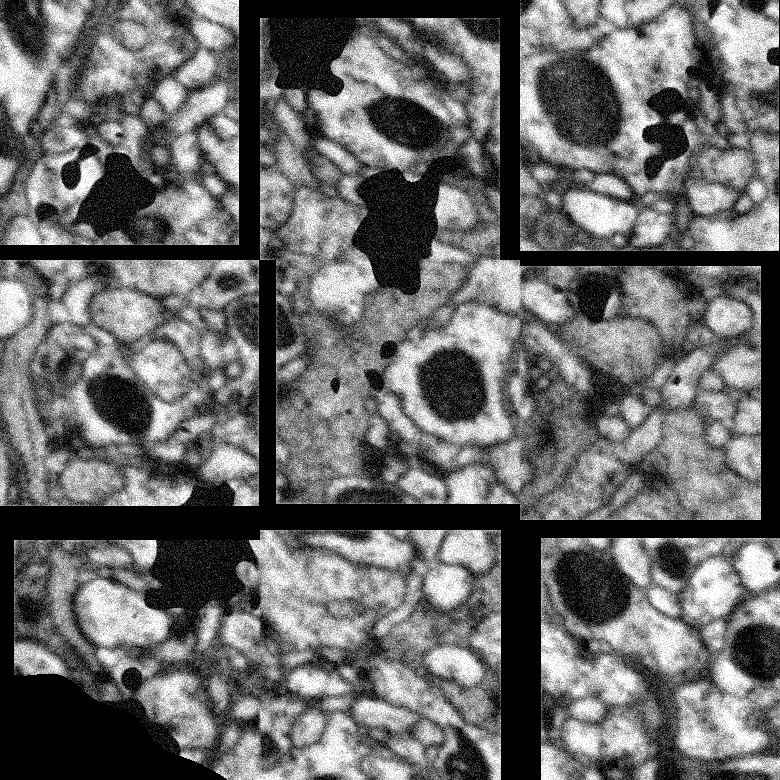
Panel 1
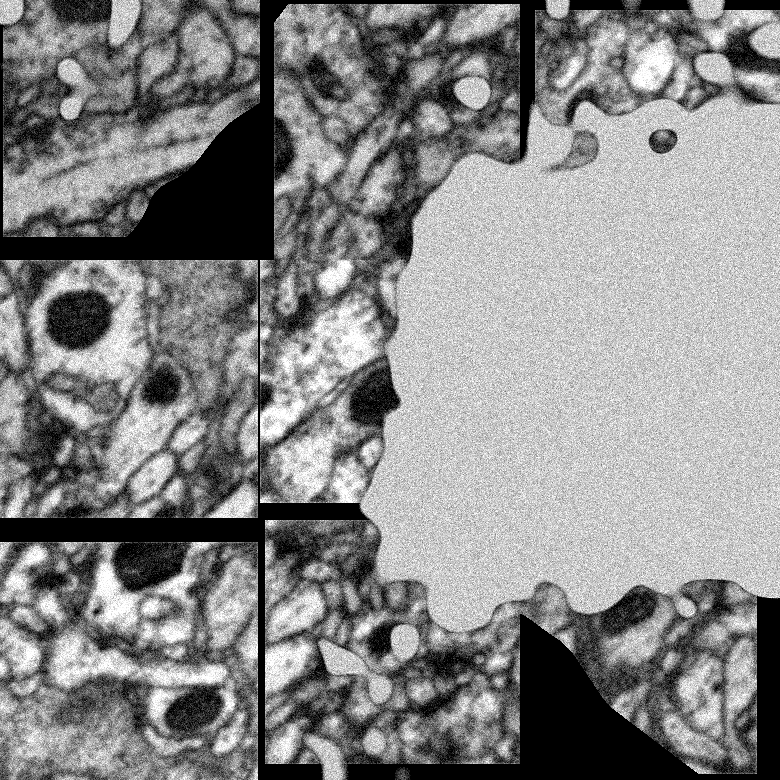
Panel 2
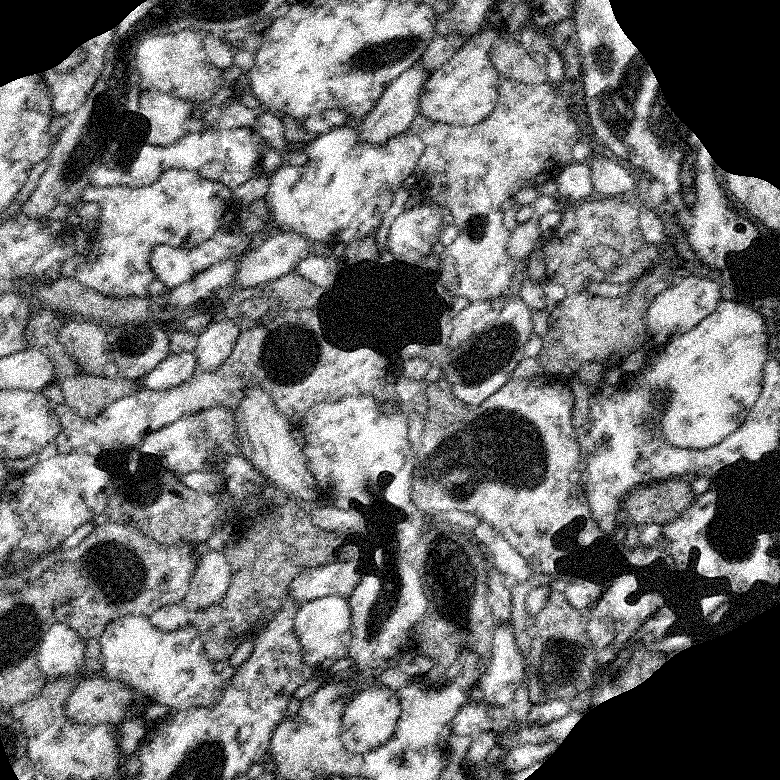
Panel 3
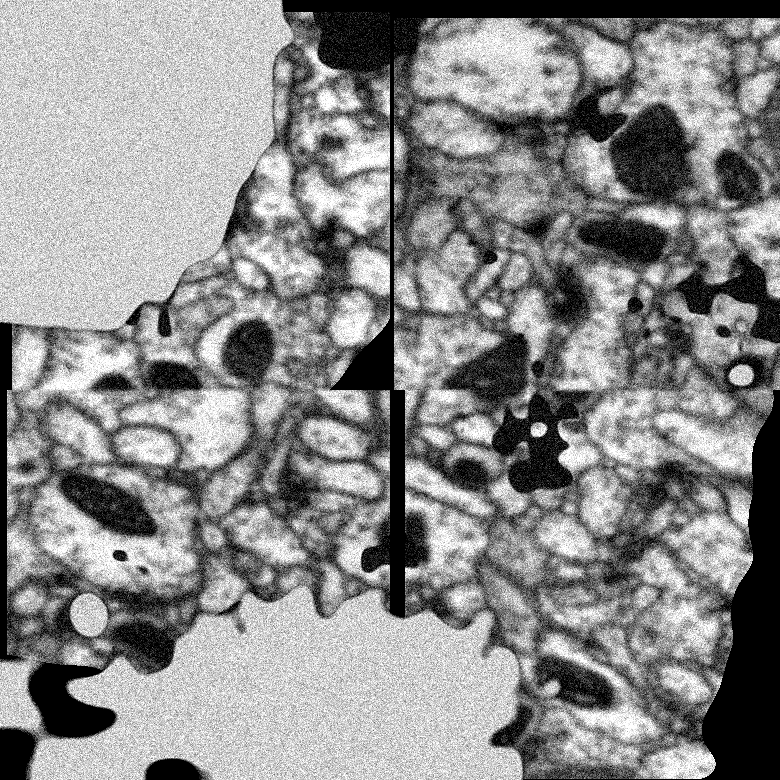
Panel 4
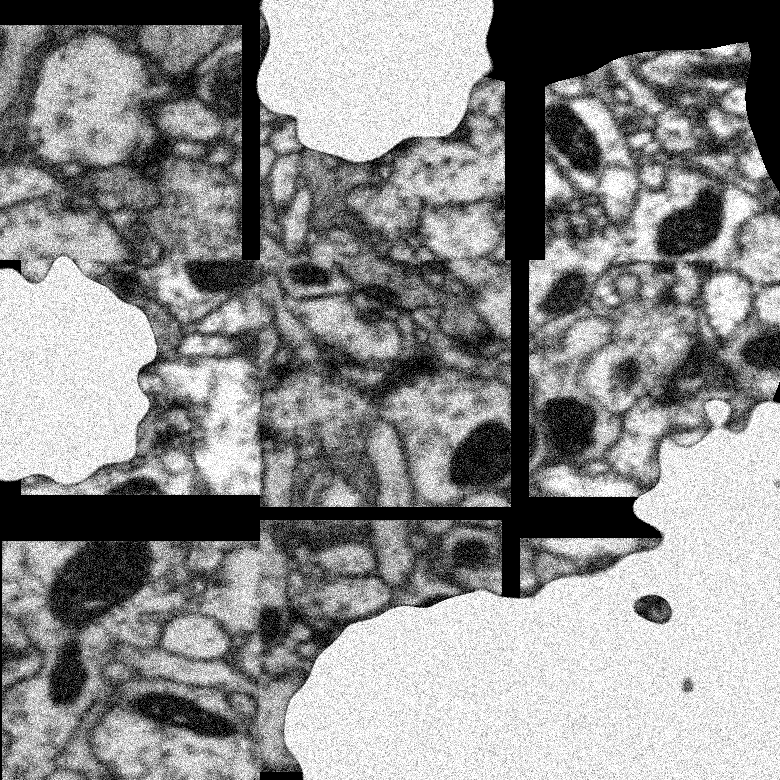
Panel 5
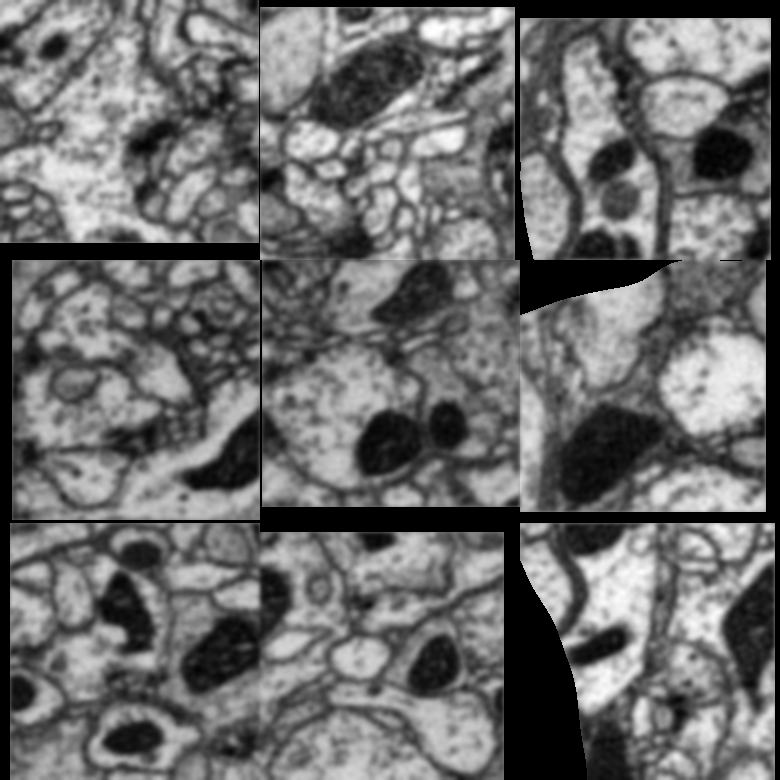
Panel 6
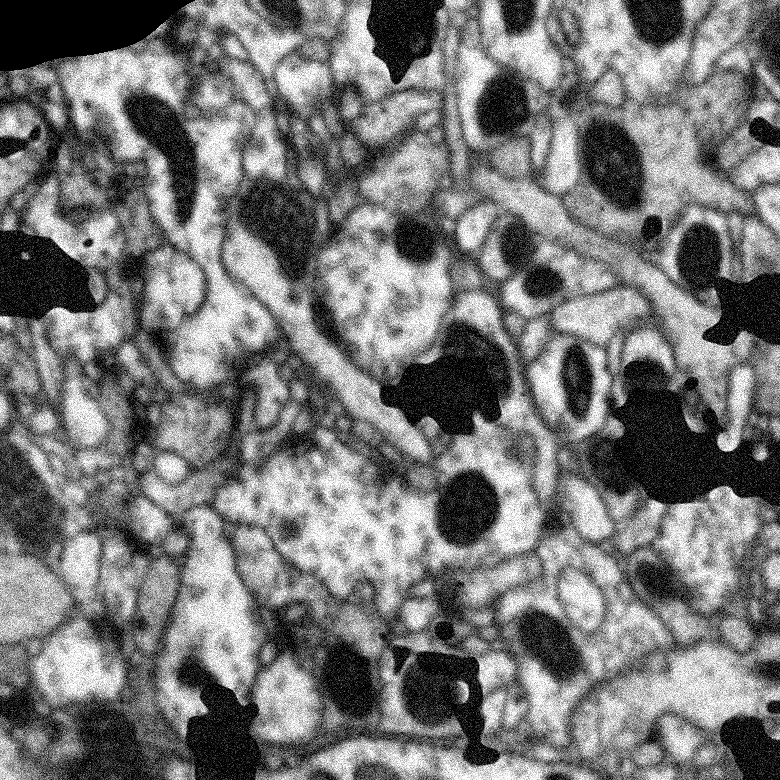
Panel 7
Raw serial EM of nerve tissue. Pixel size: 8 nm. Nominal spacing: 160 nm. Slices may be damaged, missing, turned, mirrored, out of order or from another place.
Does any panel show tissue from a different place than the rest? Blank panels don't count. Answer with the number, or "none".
none

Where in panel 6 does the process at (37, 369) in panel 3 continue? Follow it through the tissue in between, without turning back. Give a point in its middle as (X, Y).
(249, 595)

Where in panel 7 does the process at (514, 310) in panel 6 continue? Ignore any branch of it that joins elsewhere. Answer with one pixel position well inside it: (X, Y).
(379, 120)

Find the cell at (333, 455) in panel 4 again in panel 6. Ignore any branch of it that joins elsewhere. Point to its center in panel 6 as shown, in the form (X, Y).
(37, 575)

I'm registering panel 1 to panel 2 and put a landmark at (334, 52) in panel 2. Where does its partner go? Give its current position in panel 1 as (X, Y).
(256, 771)

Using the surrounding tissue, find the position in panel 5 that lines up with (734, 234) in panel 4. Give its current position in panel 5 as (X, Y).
(300, 329)

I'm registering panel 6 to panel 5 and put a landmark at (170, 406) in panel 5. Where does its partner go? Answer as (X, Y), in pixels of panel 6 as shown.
(31, 194)

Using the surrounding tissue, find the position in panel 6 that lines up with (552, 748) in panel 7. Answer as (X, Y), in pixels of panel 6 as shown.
(673, 612)

